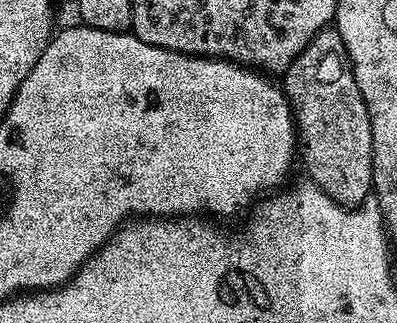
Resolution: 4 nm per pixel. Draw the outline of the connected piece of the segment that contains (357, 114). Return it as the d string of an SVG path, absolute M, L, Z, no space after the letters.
M331 26L319 31L287 68L283 79L308 179L343 207L358 207L374 187L372 120L339 32Z

